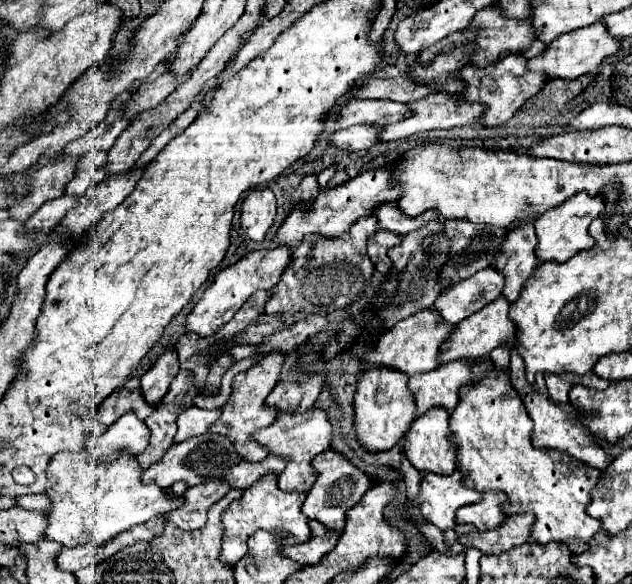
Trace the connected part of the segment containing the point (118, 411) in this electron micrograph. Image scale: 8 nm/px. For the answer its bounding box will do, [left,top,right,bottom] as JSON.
[97,388,155,424]

